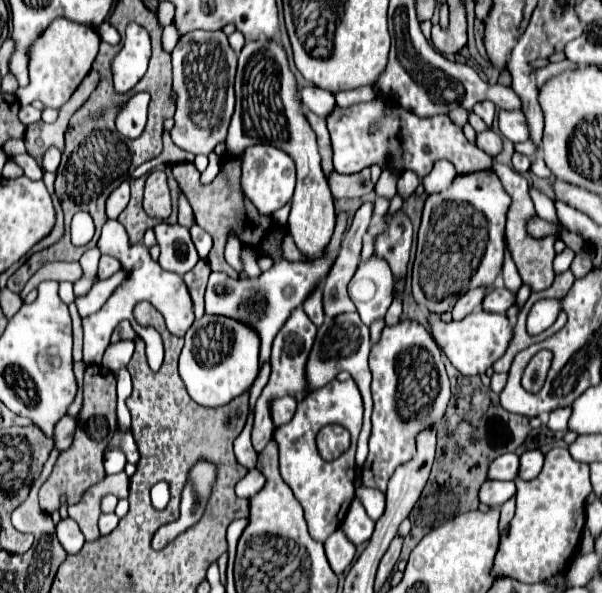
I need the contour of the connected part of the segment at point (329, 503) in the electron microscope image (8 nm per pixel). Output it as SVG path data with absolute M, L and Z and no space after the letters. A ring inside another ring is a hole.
M348 378L344 382L332 380L324 388L308 394L298 404L298 410L292 418L292 422L294 422L292 426L282 424L282 426L274 428L272 438L276 440L278 452L280 452L282 480L286 480L286 484L292 488L296 500L302 504L308 532L318 542L324 542L334 530L340 528L340 524L346 516L346 510L350 506L350 500L354 496L354 480L356 480L354 454L356 454L358 434L362 428L362 412L364 412L362 396L360 396L356 382L352 378ZM332 422L348 428L348 432L352 436L352 444L340 458L336 458L332 462L324 462L316 450L314 438L322 426L332 424Z

